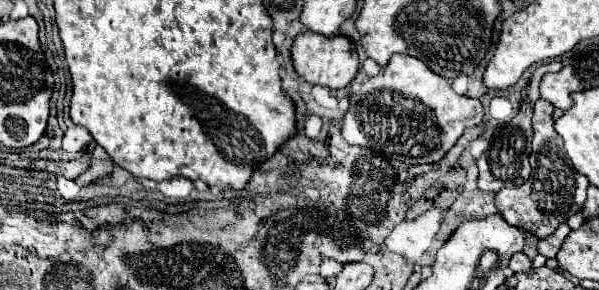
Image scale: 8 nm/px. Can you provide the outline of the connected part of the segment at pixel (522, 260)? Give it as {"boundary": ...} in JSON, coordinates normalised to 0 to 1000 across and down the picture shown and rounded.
{"boundary":[[[868,869],[868,876],[861,876],[855,897],[851,897],[851,931],[861,945],[861,938],[878,938],[878,931],[885,931],[885,890],[875,876],[875,869]]]}

